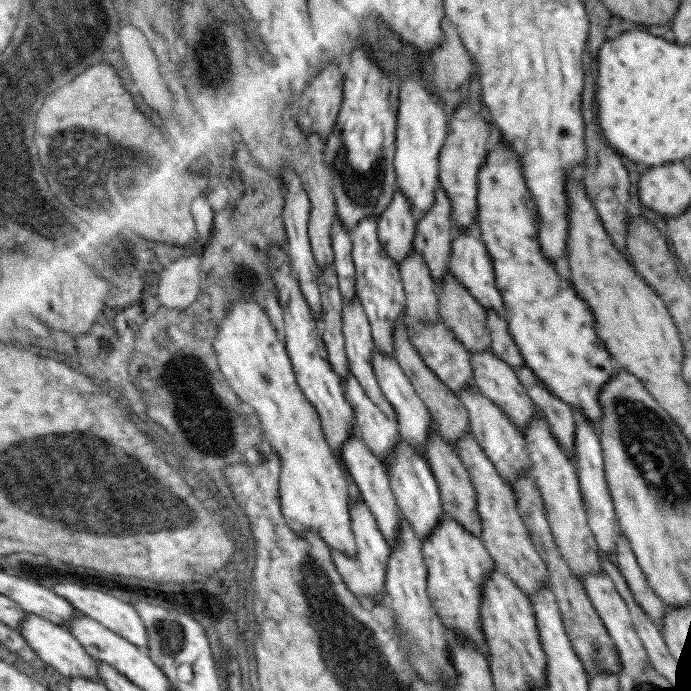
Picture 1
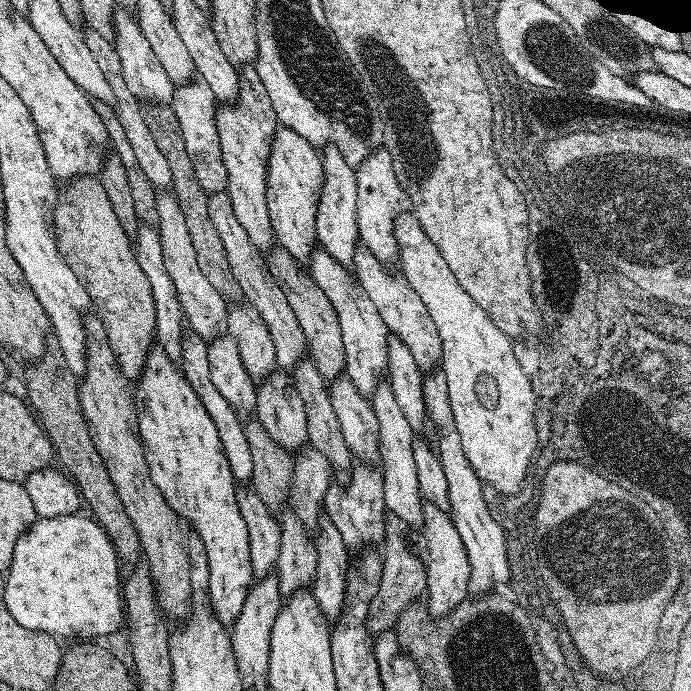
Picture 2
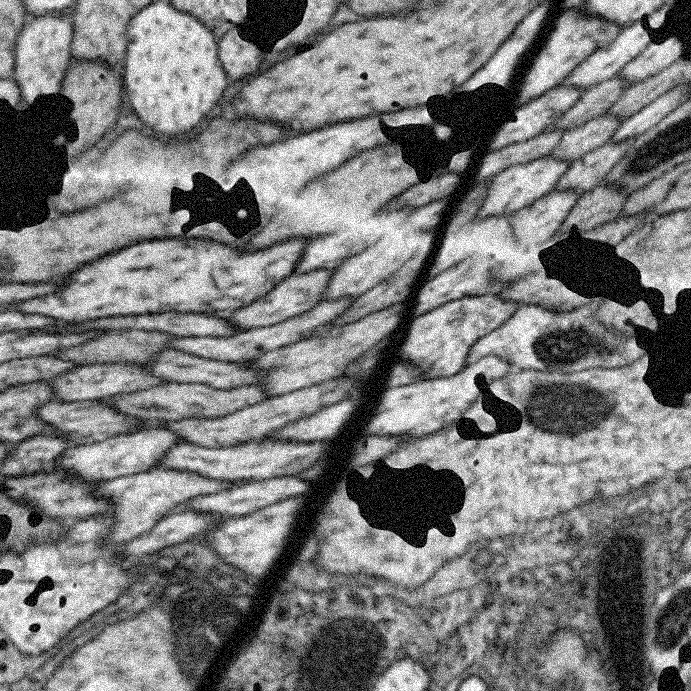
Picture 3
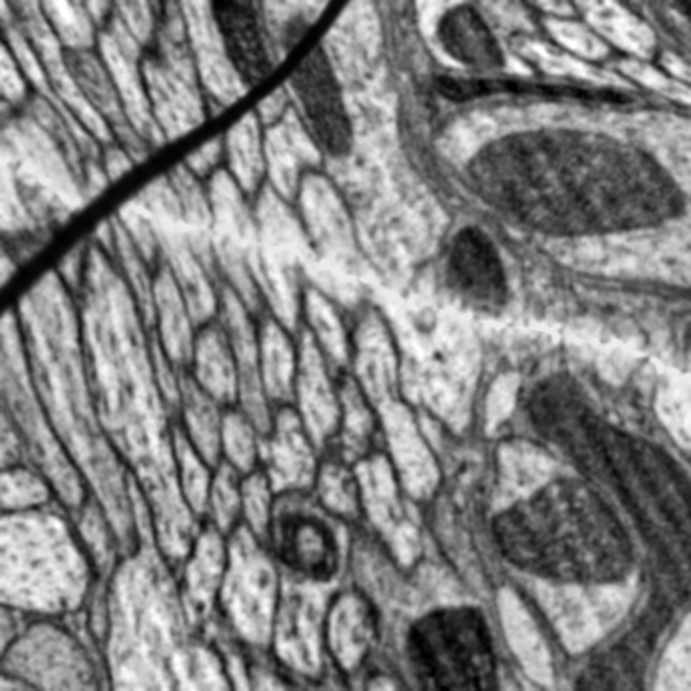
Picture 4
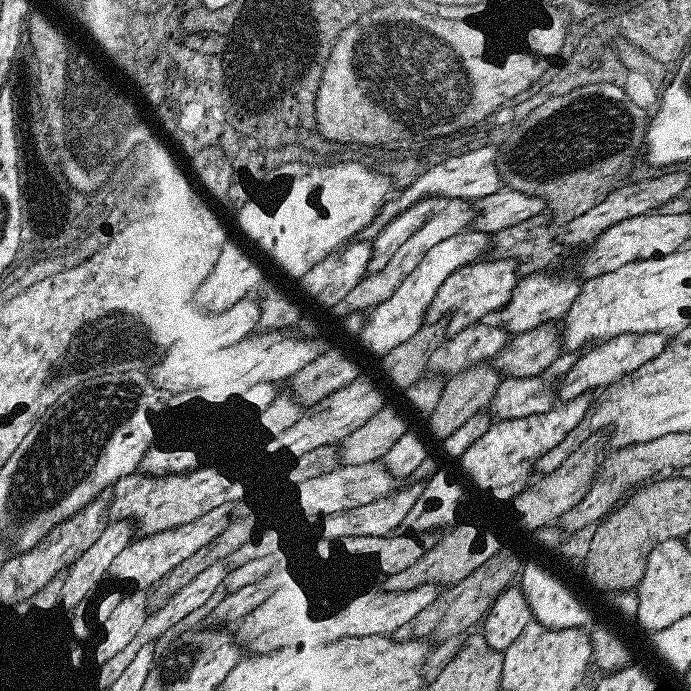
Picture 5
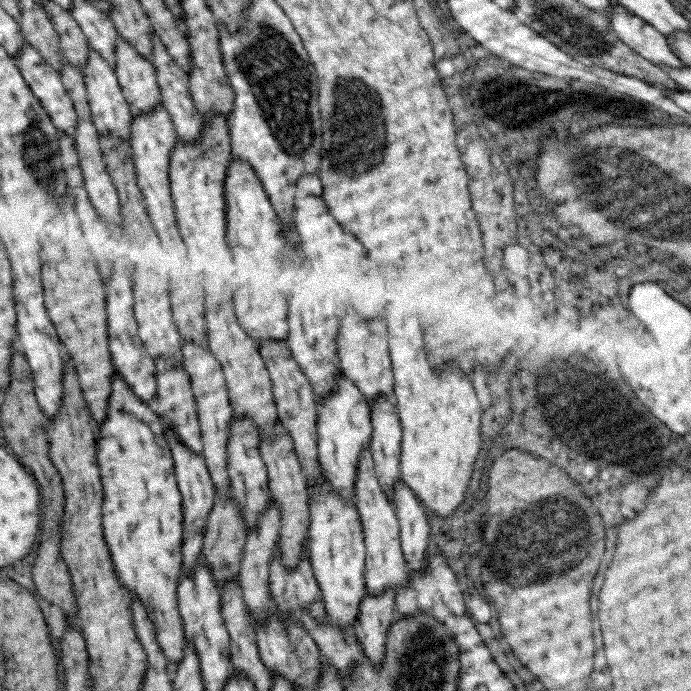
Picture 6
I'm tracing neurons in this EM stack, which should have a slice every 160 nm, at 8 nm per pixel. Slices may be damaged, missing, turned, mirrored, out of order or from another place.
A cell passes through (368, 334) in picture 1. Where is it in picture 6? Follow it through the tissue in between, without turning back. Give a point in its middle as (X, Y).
(385, 568)

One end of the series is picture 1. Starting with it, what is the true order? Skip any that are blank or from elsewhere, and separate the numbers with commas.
1, 4, 2, 5, 6, 3

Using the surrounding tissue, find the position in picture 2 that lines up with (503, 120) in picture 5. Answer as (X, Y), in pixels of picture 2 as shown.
(542, 633)

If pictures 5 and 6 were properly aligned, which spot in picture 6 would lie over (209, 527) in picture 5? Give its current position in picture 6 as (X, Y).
(147, 171)

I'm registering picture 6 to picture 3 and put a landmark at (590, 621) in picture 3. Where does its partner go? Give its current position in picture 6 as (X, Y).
(579, 156)

